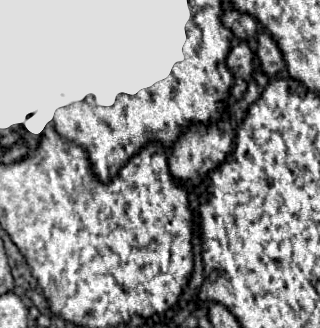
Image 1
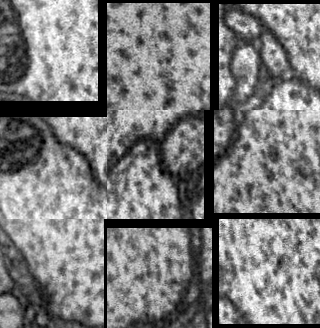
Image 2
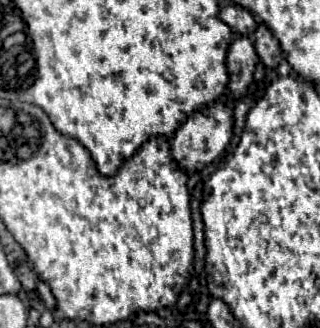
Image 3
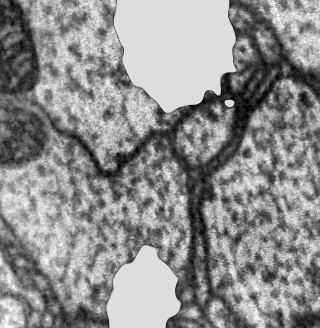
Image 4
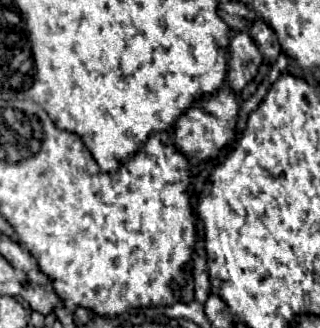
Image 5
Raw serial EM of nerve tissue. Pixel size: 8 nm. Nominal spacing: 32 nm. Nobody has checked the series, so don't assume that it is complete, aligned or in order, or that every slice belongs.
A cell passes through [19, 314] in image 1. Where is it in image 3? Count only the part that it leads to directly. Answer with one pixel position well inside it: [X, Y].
[8, 315]

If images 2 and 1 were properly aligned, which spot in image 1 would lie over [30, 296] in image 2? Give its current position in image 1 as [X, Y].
[33, 297]

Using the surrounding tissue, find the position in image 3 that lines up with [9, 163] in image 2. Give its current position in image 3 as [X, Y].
[10, 155]

